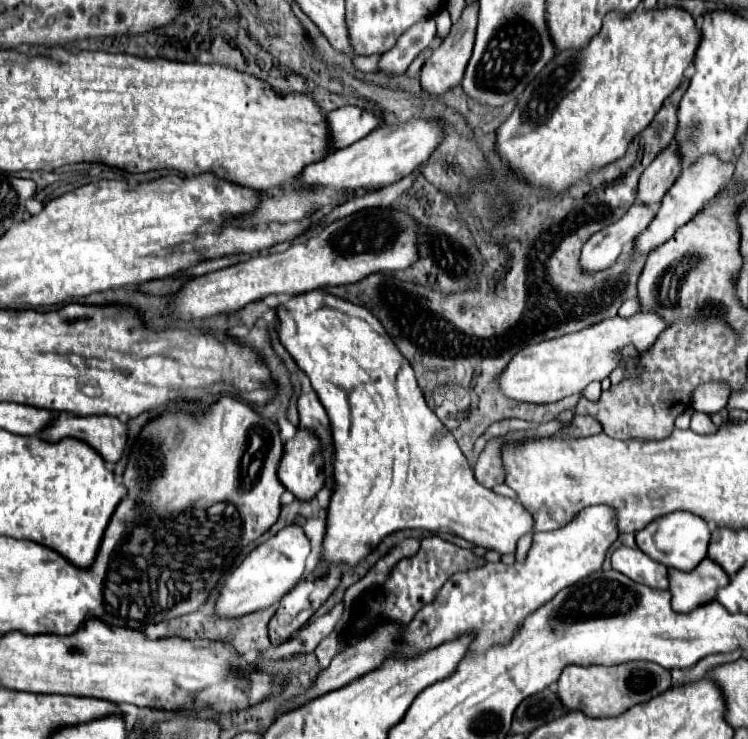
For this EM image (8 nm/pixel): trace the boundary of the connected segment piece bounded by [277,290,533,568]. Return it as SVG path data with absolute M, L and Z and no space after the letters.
M325 290L297 294L277 306L277 336L297 366L309 376L333 430L335 486L325 518L327 532L321 544L321 562L327 566L355 568L385 536L397 530L451 534L475 546L495 550L501 556L517 552L519 538L533 532L533 516L521 502L477 484L473 468L457 446L457 440L427 406L409 360L367 308Z

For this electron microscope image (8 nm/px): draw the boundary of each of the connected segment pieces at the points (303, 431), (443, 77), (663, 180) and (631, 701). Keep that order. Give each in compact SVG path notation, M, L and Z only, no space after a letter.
M299 428L295 438L285 442L277 474L297 500L311 500L325 486L323 448L323 442L309 428Z
M477 4L465 6L459 22L451 28L449 36L443 40L443 44L425 60L423 68L421 68L421 88L433 96L443 96L447 90L455 88L461 84L463 80L463 72L467 68L467 62L471 58L471 50L473 50L473 40L475 40L475 24L477 24Z
M667 148L641 174L635 204L645 204L651 208L659 206L679 174L681 174L681 160L677 160L677 152Z
M637 662L619 666L577 666L565 667L559 678L559 698L569 710L581 710L593 718L619 716L635 704L647 702L671 688L671 672L659 664Z

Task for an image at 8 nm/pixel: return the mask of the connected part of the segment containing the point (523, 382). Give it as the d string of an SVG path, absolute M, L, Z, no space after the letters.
M637 312L631 318L607 318L593 324L591 328L525 346L511 358L505 370L497 376L497 386L501 394L509 400L527 404L559 402L565 396L581 394L587 388L587 384L595 380L601 382L603 378L607 378L619 364L619 356L615 354L615 350L627 344L635 344L639 350L643 350L645 346L651 346L653 340L657 340L657 336L665 328L667 324L657 314Z

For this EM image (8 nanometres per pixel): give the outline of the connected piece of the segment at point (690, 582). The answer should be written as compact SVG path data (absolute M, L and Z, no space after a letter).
M705 558L691 572L669 568L667 576L675 612L689 612L701 604L713 602L717 598L717 590L729 582L727 572L711 558Z

